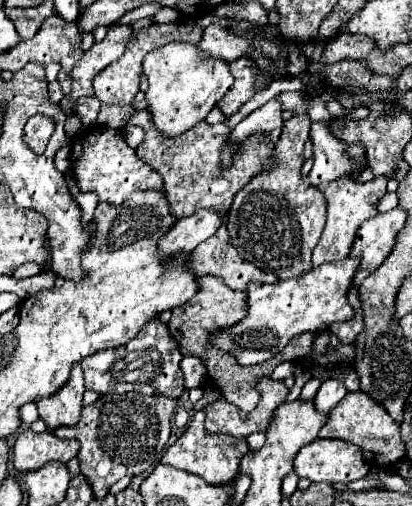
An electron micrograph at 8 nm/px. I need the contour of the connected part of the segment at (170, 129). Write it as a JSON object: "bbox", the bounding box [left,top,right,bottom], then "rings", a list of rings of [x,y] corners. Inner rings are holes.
{"bbox":[143,43,233,137],"rings":[[[167,43],[165,47],[153,49],[143,59],[143,73],[149,79],[145,99],[153,113],[153,123],[167,137],[175,137],[203,121],[233,85],[229,63],[213,55],[203,55],[203,51],[191,43]]]}

